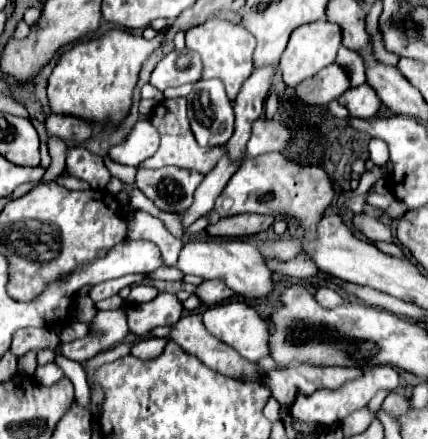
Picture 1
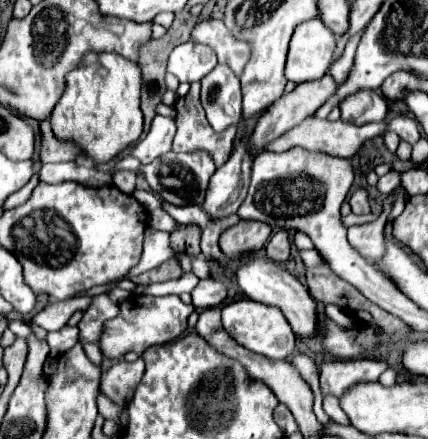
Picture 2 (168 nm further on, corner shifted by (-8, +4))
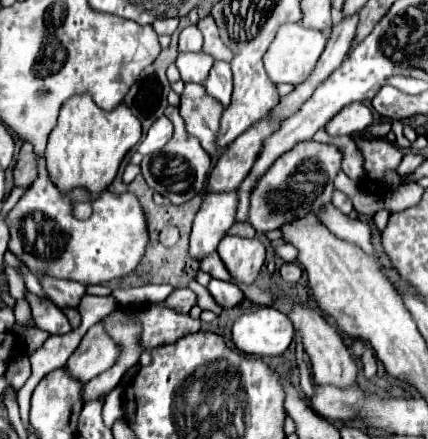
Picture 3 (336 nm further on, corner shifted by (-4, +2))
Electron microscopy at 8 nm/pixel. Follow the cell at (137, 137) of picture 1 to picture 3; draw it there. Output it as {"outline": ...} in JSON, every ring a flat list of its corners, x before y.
{"outline":[[160,116,160,118,152,124,152,128,150,128,148,134,146,134,146,138,138,144,136,150,138,150,142,156,154,154,154,152,162,150,162,148,170,142,172,134,174,134,172,122,170,122,166,116]]}

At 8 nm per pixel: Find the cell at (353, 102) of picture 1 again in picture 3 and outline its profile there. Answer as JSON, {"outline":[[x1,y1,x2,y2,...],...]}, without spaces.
{"outline":[[354,102,344,106,340,114,336,114,328,124,326,132,330,136,350,136,354,132,362,132,372,124,372,108,364,102]]}

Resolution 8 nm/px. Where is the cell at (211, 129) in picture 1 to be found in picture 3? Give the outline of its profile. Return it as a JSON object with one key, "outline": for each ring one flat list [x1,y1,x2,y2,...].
{"outline":[[214,62,208,78,204,80,206,94,218,100,224,108,228,108,232,96,232,70,228,62]]}

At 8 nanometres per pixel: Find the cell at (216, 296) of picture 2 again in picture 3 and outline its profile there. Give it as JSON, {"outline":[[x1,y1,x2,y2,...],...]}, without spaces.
{"outline":[[182,288,182,290,176,290,174,294,170,294,166,298,166,304,172,306,176,312,180,314,188,314,192,306,196,306,198,302,198,296,190,290,190,288]]}

